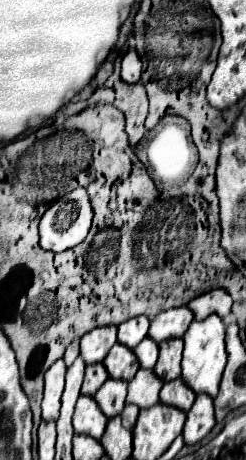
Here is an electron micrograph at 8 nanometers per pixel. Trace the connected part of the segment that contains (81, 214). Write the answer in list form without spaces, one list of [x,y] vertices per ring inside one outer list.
[[[83,187],[59,197],[39,223],[39,245],[45,251],[61,253],[77,247],[91,227],[91,205]]]

